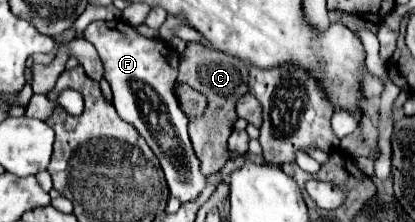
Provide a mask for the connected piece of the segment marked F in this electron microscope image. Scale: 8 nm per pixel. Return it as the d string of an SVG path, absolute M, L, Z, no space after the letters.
M93 21L83 31L83 39L87 39L101 57L119 117L131 123L159 157L171 197L179 199L181 205L197 199L205 189L205 175L201 175L201 163L187 135L189 119L179 109L179 101L173 95L179 55L171 47L165 47L161 39L147 39L131 25L127 29L123 21Z

